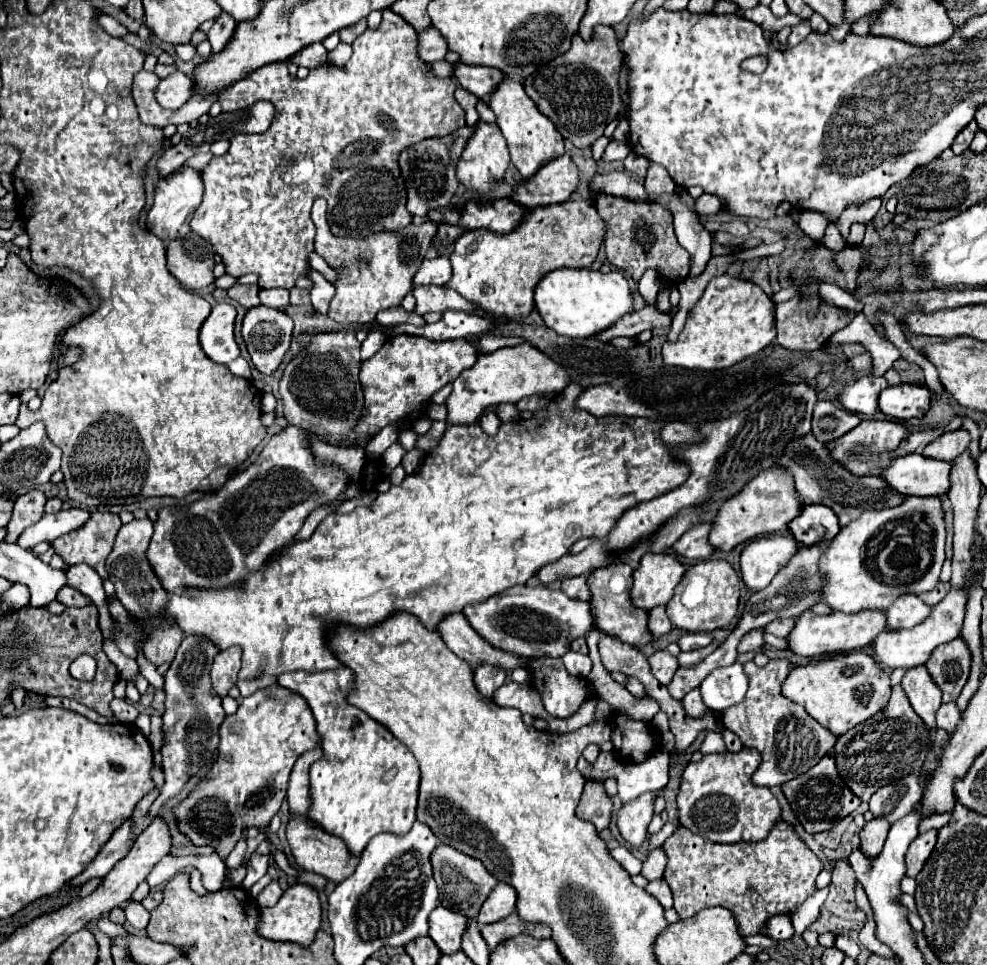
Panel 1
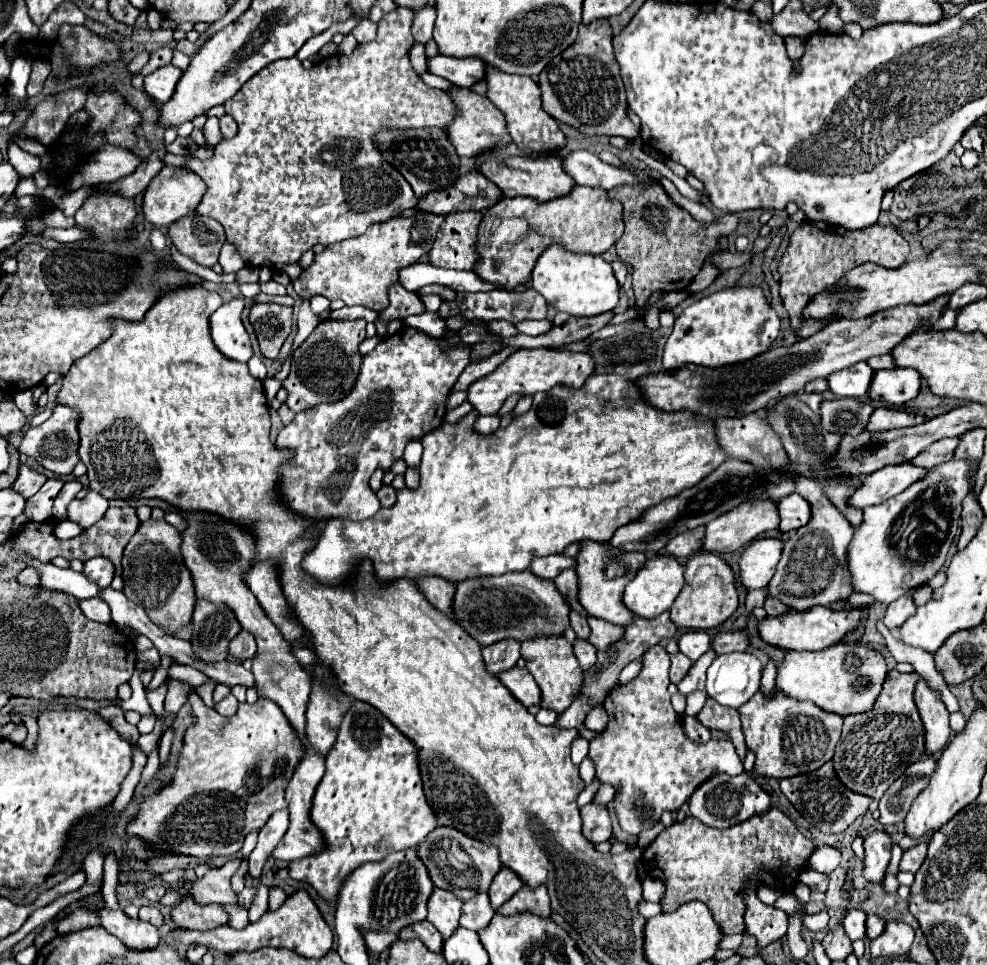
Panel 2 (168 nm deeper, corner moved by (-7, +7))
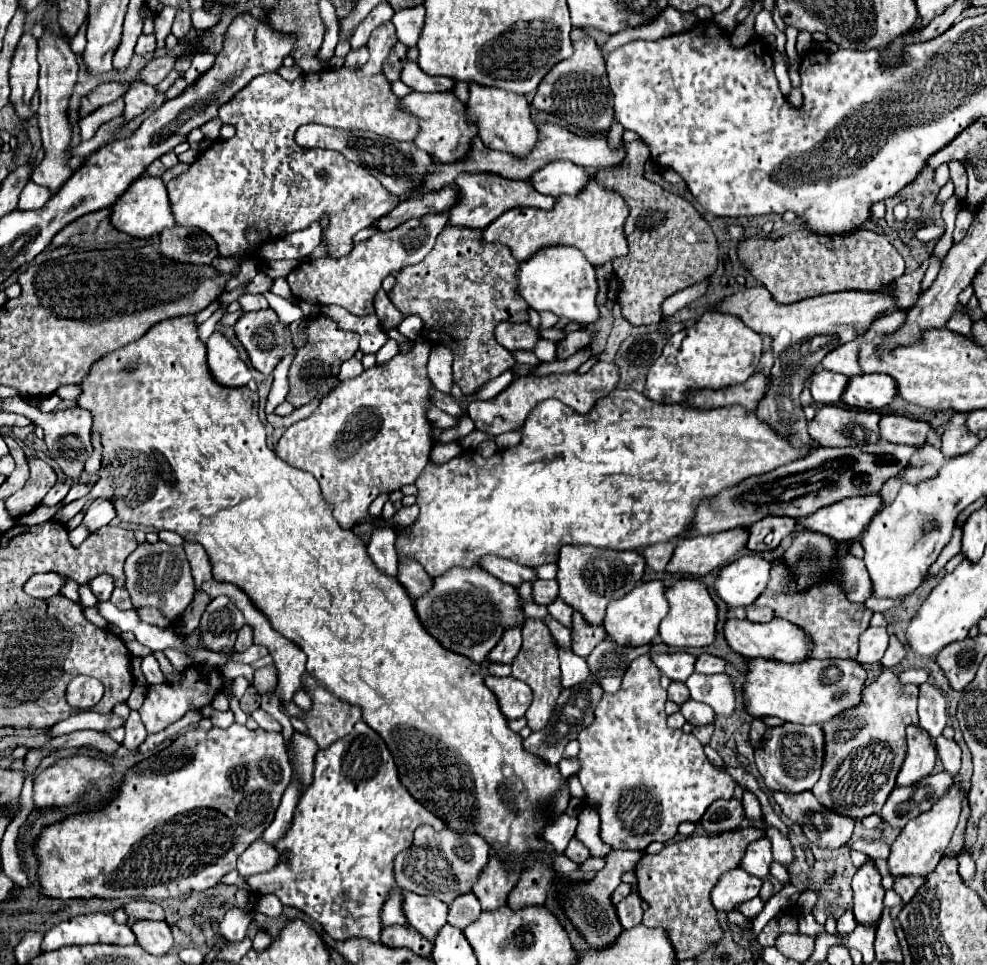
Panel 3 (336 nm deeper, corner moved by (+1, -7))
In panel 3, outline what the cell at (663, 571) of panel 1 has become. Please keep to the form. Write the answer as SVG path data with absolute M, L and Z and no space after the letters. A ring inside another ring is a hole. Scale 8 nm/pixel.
M657 580L643 582L643 584L637 584L623 598L609 602L607 614L605 614L605 620L603 620L603 628L607 632L607 638L611 642L615 642L617 646L631 646L631 648L635 648L635 646L651 644L657 638L659 624L667 616L667 610L669 610L669 606L667 606L663 584L657 582Z

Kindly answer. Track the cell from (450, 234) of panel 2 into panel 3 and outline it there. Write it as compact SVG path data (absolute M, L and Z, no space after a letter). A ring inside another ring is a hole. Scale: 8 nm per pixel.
M445 226L445 230L437 236L435 248L431 254L423 258L421 264L405 266L397 272L397 286L389 292L391 302L401 310L403 318L409 314L417 314L423 318L423 336L429 342L445 344L453 350L453 376L457 386L465 396L477 394L477 390L487 384L491 378L501 376L505 370L513 368L515 360L509 350L505 350L495 340L495 328L499 322L529 322L529 306L527 302L515 292L515 270L517 260L513 258L511 250L501 244L485 244L483 232Z

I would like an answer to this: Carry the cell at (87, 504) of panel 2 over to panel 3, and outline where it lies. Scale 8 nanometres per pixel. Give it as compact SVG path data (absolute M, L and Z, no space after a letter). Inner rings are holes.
M97 498L89 506L89 510L83 518L83 524L89 528L89 532L95 532L95 530L107 526L115 516L117 516L117 512L113 510L113 502L109 502L105 498Z

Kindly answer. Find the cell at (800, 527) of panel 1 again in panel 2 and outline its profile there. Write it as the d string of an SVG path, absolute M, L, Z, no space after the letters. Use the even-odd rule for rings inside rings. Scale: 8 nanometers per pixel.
M791 494L779 502L779 516L781 516L781 524L779 524L781 532L797 530L811 520L809 502L799 494Z

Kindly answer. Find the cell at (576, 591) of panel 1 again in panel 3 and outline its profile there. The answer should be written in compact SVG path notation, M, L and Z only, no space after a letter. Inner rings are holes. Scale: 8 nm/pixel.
M539 580L539 582L533 582L531 596L533 596L535 604L549 606L557 598L557 592L559 592L557 580Z

